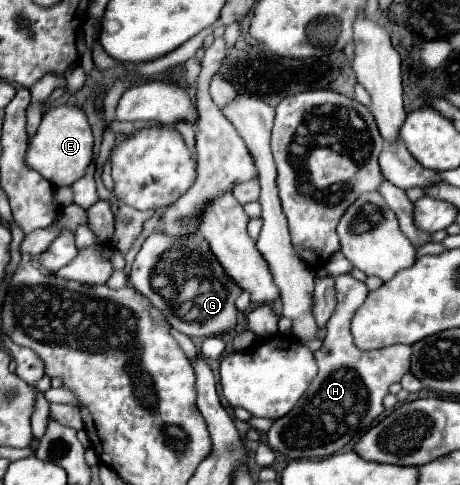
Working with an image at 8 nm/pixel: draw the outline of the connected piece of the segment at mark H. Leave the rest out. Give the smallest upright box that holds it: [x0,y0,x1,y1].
[267,274,411,458]

